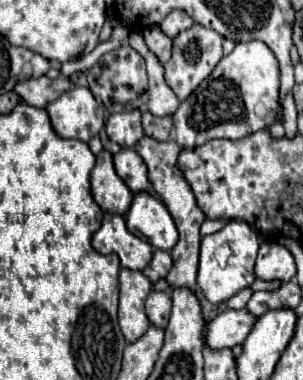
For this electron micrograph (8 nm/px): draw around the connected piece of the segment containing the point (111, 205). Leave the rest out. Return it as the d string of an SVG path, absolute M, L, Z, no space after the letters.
M101 150L97 154L97 164L91 172L91 194L105 212L115 212L123 216L131 206L133 192L117 176L109 150Z

